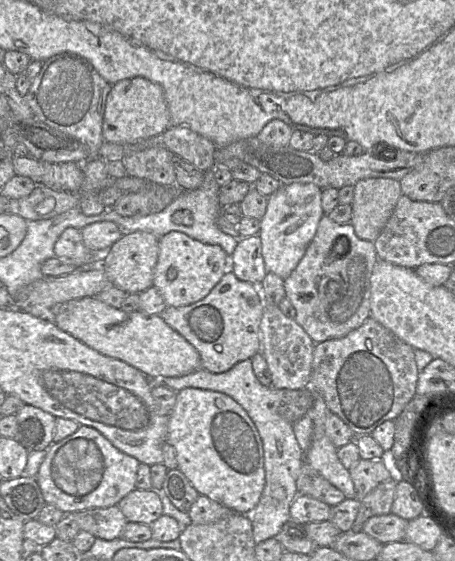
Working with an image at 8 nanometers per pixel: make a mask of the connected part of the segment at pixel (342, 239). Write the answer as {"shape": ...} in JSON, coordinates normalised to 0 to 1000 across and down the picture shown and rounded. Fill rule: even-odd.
{"shape":[[[712,381],[668,456],[624,499],[629,529],[651,553],[648,572],[690,611],[756,601],[813,565],[815,492],[831,462],[822,431],[789,424],[771,396],[743,399]]]}

